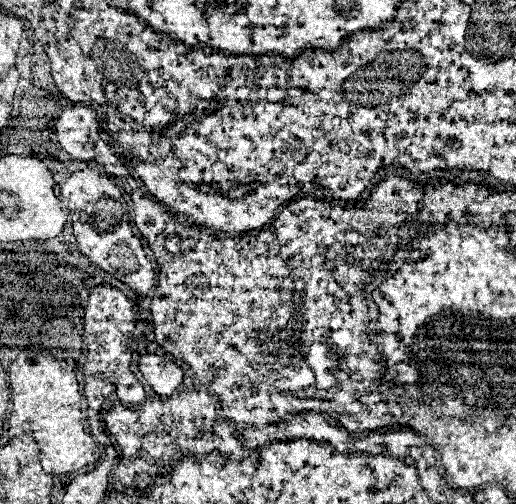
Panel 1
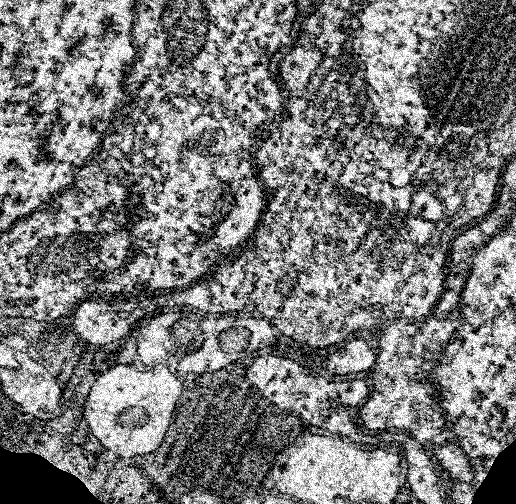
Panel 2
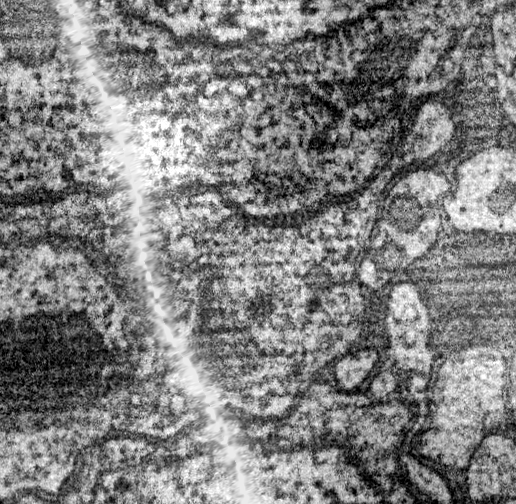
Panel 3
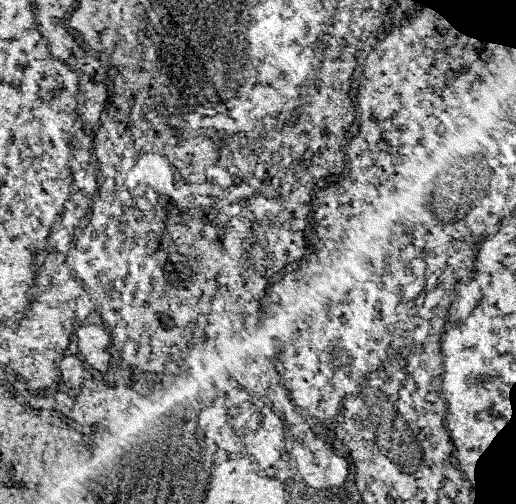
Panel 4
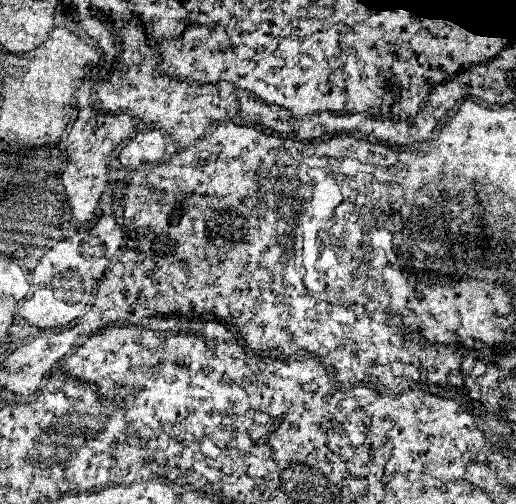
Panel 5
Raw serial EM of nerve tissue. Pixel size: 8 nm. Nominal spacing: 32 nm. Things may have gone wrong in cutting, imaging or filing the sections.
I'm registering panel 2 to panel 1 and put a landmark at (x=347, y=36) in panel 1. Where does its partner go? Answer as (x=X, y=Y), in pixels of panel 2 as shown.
(x=132, y=39)

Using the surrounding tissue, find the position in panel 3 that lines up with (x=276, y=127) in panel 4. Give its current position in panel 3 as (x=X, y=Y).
(x=102, y=266)

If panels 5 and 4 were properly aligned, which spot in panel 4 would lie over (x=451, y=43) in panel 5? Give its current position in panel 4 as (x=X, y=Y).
(x=10, y=34)

